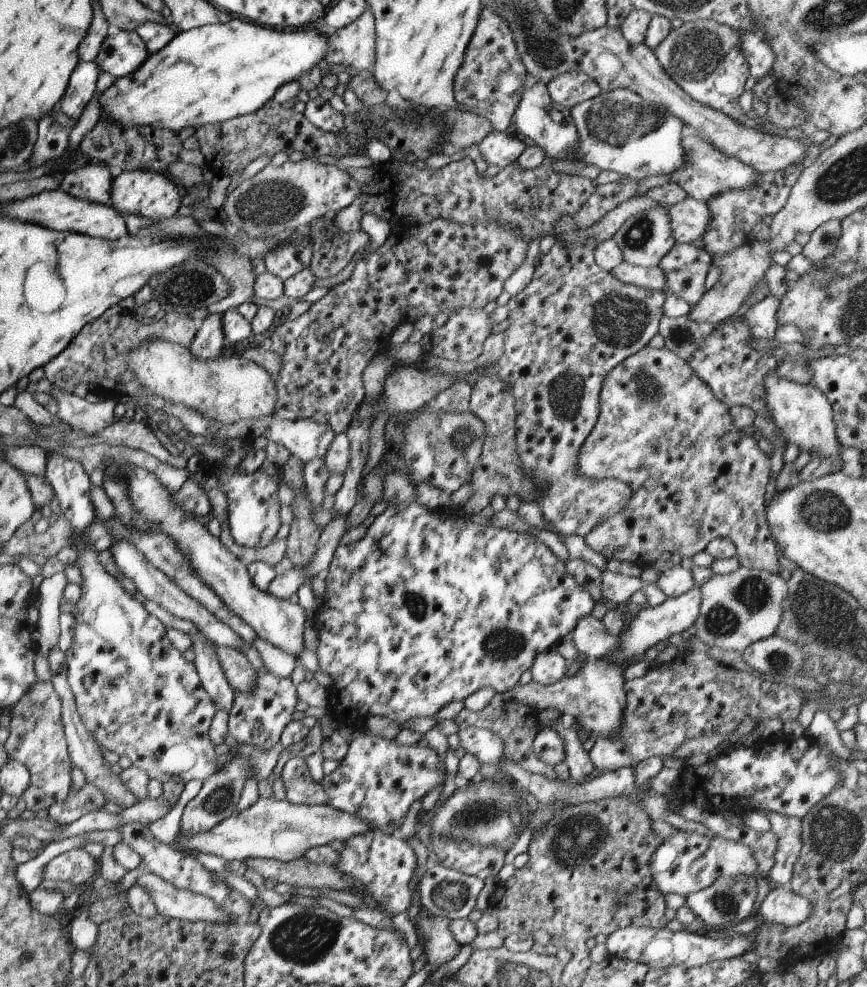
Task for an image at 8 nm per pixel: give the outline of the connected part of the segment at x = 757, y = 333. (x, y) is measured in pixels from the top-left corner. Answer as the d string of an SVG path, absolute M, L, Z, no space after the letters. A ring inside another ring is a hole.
M768 294L765 300L753 304L747 312L744 313L745 324L751 330L751 337L761 340L773 341L778 322L775 312L779 300L772 294Z

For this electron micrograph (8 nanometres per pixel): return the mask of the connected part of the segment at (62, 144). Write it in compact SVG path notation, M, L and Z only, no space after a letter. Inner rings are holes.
M51 113L43 116L37 122L36 141L33 146L32 154L29 158L29 168L36 168L51 162L55 158L59 158L66 152L68 130L59 126L53 118Z

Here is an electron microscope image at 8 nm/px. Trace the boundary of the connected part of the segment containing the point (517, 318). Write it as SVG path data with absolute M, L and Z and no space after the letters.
M587 238L583 244L571 244L571 246L559 246L559 244L554 243L546 254L540 256L540 261L535 265L533 278L529 280L529 284L521 292L512 296L506 303L510 313L509 326L507 326L503 334L505 336L503 341L503 354L501 354L501 358L495 363L495 374L503 380L504 384L509 384L509 390L513 392L516 428L515 440L517 456L519 456L519 466L521 466L521 470L529 478L535 480L535 488L539 488L536 505L541 510L541 514L543 514L543 520L549 524L547 528L556 535L561 534L561 536L567 536L569 534L569 536L584 537L590 532L593 526L601 524L603 520L611 518L619 510L623 510L625 504L627 504L627 500L629 500L629 496L631 496L631 490L620 480L606 478L595 481L594 479L579 476L577 474L575 460L577 460L577 450L579 450L583 440L587 438L587 435L591 432L591 428L597 420L599 408L598 395L600 394L600 386L603 378L605 378L607 372L616 364L619 364L624 358L641 350L658 333L658 322L663 315L662 306L666 298L665 291L647 290L647 288L619 282L611 271L605 271L599 268L593 258L593 250L596 245L596 242L593 242L590 238Z

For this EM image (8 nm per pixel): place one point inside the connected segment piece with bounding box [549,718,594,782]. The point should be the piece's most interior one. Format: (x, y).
(579, 766)

